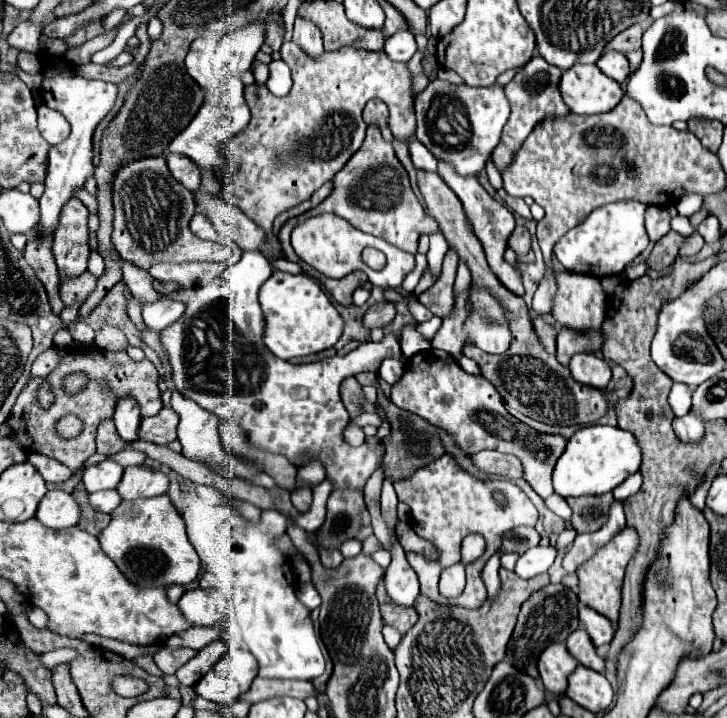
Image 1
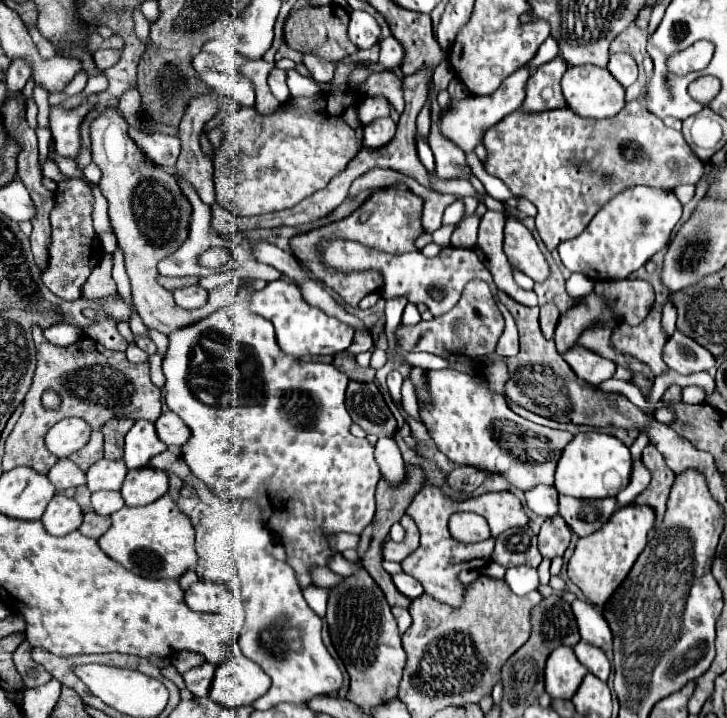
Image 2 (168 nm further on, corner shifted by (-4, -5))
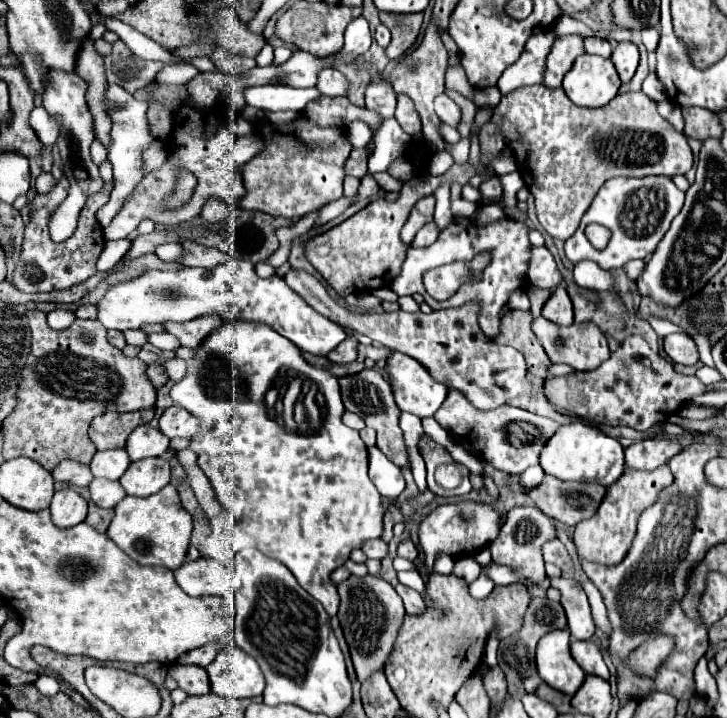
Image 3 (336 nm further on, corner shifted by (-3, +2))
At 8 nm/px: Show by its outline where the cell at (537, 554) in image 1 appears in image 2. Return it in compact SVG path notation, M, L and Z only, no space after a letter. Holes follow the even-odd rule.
M514 566L514 568L508 568L506 574L504 574L504 580L506 584L510 586L510 590L518 596L524 596L532 590L538 588L538 572L532 570L532 568L522 568L522 566Z

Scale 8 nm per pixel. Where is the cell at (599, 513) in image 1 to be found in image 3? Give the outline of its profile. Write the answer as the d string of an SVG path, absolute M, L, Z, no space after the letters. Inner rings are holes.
M545 475L545 481L533 489L531 501L547 515L565 525L577 525L601 505L607 489L597 483L573 483Z

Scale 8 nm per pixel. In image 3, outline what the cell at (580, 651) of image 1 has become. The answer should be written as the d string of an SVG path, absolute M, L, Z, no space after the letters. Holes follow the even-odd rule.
M571 641L571 655L585 673L609 679L609 669L603 661L601 649L593 641Z

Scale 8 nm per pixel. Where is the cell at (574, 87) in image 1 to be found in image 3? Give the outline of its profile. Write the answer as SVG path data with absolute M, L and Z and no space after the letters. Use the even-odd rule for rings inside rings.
M579 55L563 77L567 97L579 107L603 107L615 99L619 87L621 81L615 65L599 55Z

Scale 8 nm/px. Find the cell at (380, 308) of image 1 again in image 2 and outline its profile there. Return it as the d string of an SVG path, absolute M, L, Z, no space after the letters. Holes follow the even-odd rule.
M356 332L354 334L354 342L350 344L350 348L346 350L350 356L358 356L360 352L366 352L374 346L374 340L370 336L370 332Z

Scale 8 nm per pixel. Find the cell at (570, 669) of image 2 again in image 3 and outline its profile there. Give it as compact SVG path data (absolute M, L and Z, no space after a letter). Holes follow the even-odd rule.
M555 629L537 645L539 677L553 689L573 695L585 679L585 671L577 665L569 649L569 631Z

